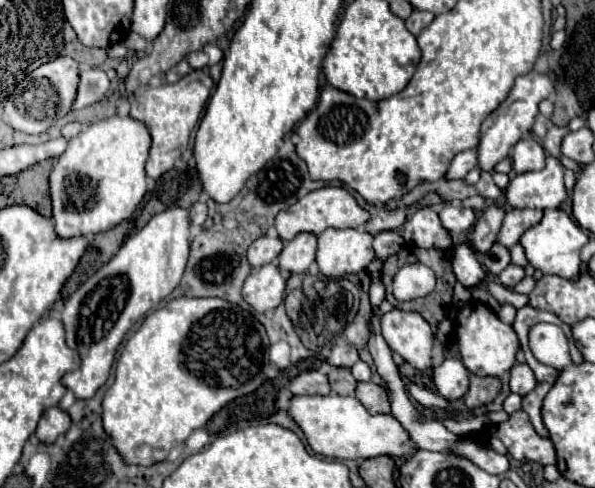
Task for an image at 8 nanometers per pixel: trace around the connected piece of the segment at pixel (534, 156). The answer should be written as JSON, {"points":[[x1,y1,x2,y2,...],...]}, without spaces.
{"points":[[531,137,521,139,513,147,511,159,513,159,513,171,515,173,541,171,545,167,545,151,543,151,541,143,535,141,535,139,531,139]]}

